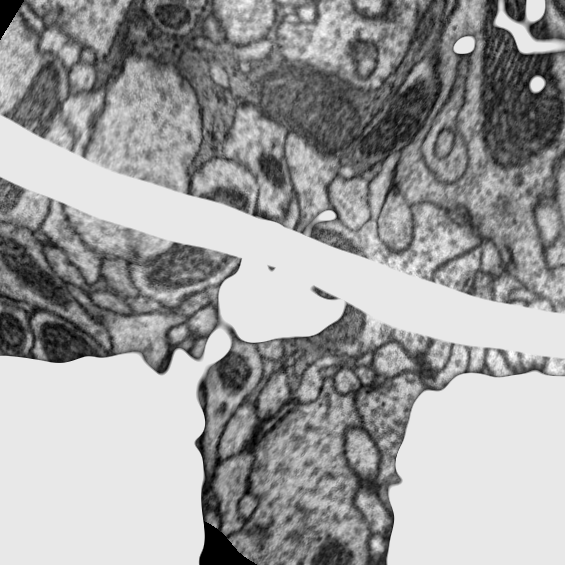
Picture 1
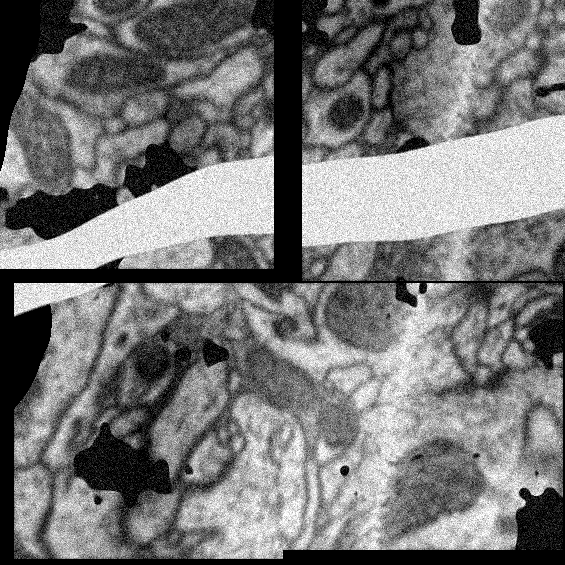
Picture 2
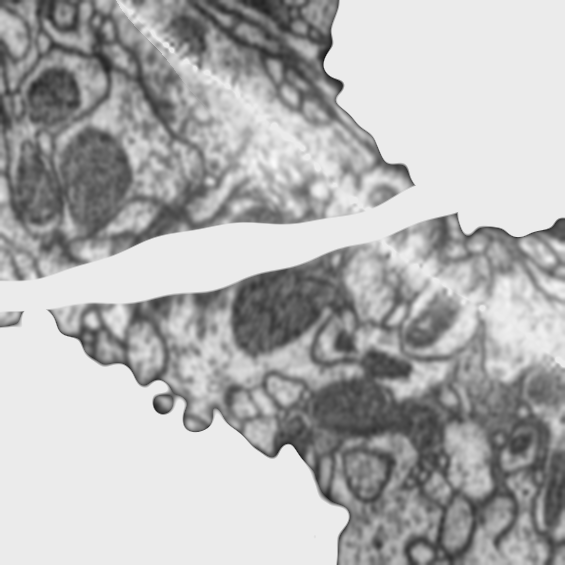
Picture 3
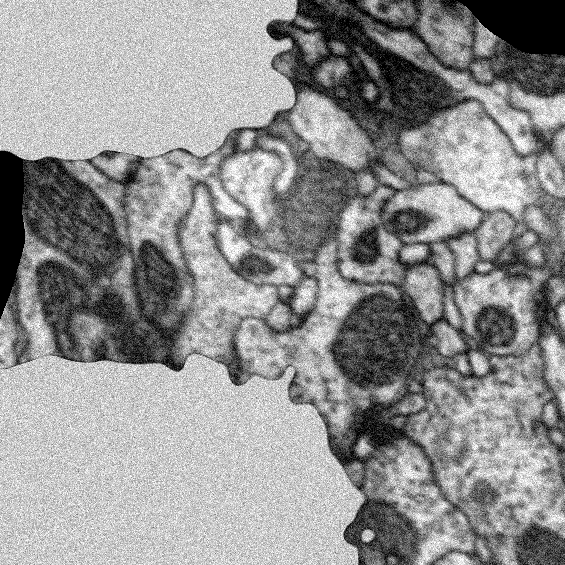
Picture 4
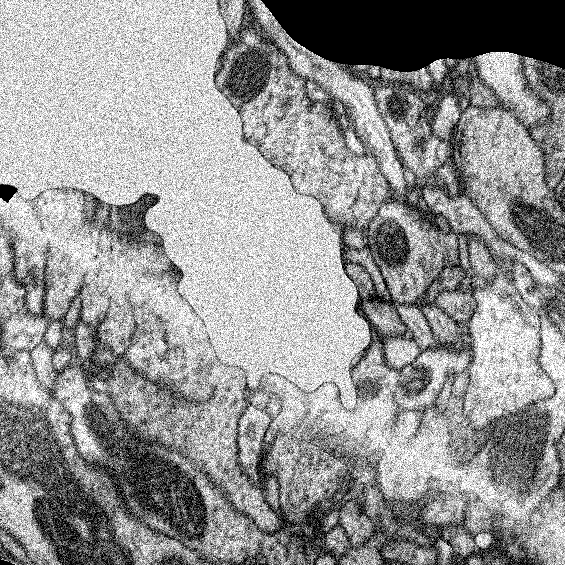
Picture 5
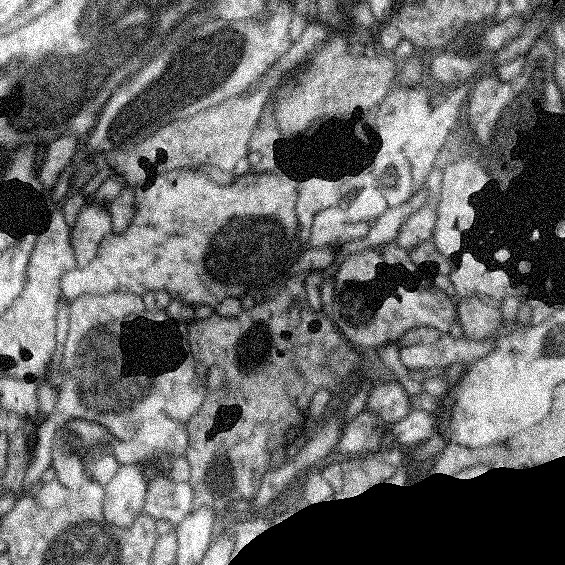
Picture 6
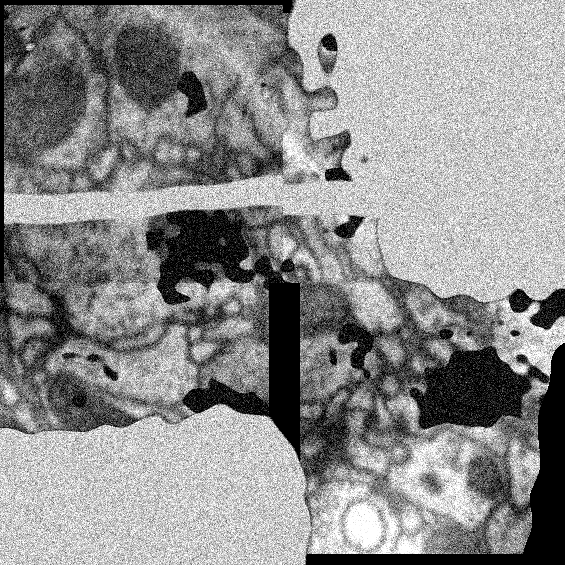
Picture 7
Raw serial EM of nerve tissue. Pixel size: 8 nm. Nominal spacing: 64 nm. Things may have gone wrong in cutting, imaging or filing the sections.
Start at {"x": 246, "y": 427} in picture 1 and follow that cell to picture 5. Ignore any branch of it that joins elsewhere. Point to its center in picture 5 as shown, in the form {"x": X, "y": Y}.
{"x": 352, "y": 236}

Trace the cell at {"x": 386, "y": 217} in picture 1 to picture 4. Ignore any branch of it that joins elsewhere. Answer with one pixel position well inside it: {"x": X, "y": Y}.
{"x": 277, "y": 319}

